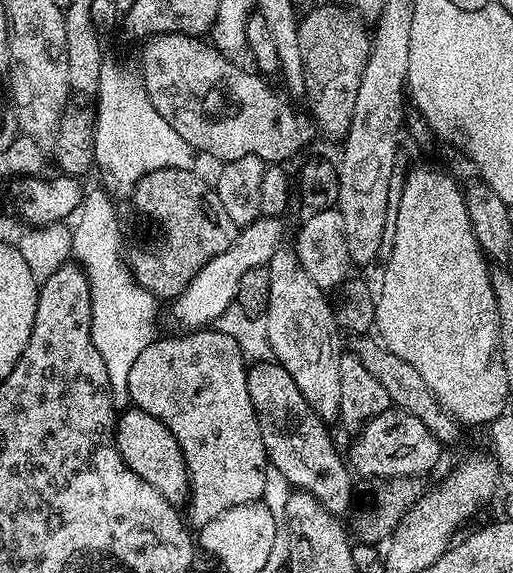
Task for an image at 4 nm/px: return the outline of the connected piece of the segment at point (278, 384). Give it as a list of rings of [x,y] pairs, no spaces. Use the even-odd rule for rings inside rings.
[[[255,361],[248,366],[247,388],[261,429],[268,464],[281,472],[292,488],[307,491],[325,510],[342,516],[353,503],[352,472],[344,456],[343,459],[339,456],[334,441],[323,429],[324,422],[307,404],[305,397],[301,397],[301,389],[297,389],[287,370],[274,361],[259,362],[263,361]]]

